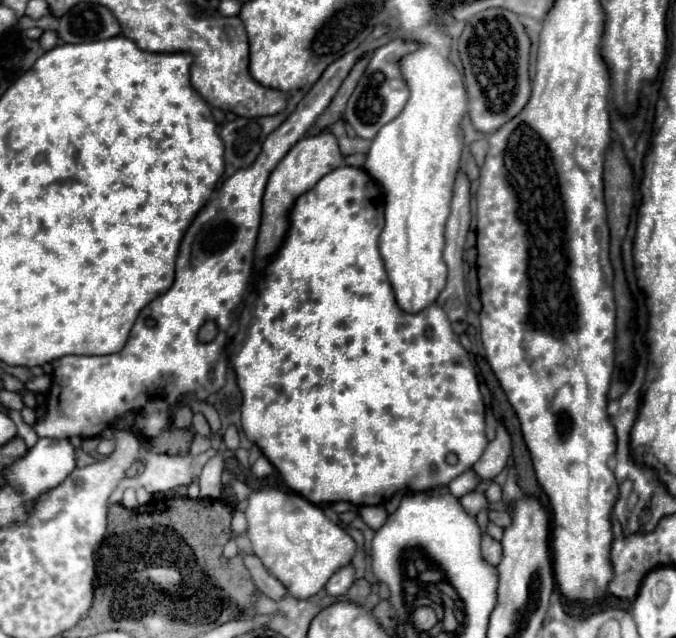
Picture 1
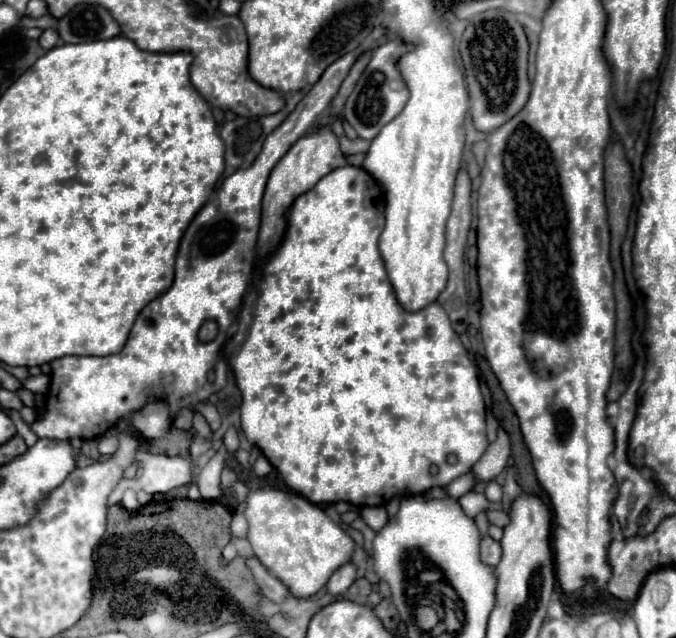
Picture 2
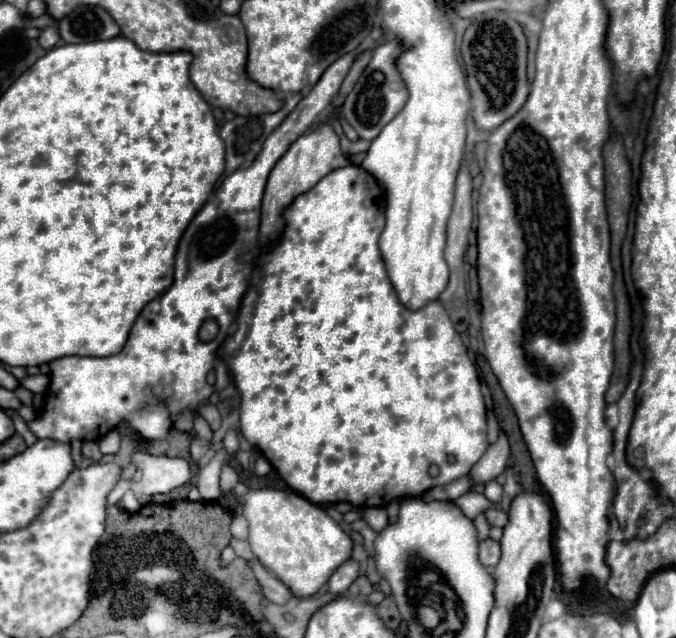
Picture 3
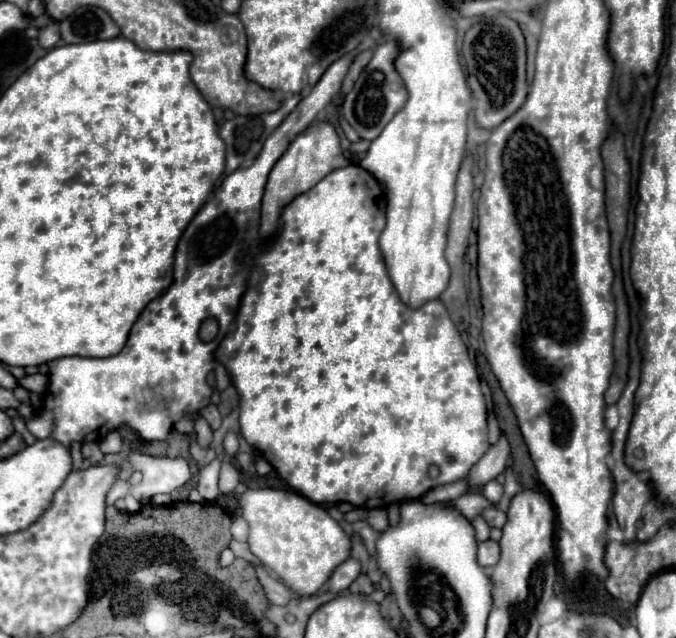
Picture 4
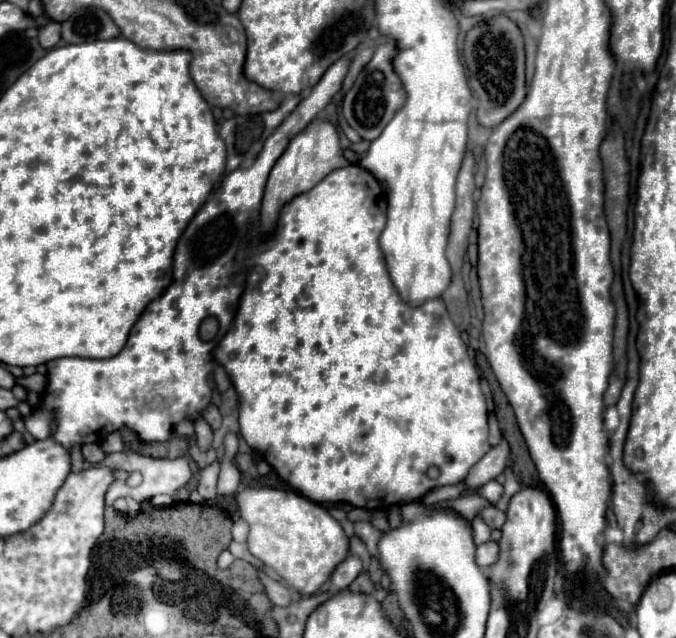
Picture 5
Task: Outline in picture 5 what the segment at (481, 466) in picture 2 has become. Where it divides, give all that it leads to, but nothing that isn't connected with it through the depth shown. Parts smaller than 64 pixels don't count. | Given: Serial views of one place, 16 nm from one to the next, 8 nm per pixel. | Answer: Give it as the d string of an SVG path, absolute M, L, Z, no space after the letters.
M502 440L500 446L492 448L480 462L476 462L472 466L472 470L464 478L464 486L468 490L476 490L476 488L484 486L488 480L494 480L506 468L508 452L510 452L508 444L506 444L506 440Z

